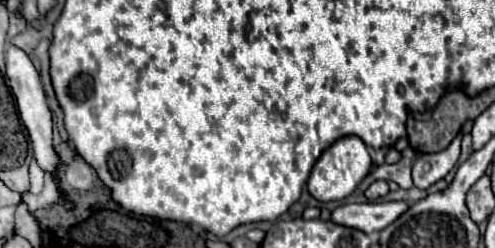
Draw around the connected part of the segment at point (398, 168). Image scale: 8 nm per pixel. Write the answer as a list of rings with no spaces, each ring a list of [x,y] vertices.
[[[408,147],[402,153],[402,159],[398,163],[380,165],[361,182],[358,188],[364,192],[374,181],[386,180],[398,183],[402,189],[410,189],[412,187],[412,161],[414,161],[414,149]]]

